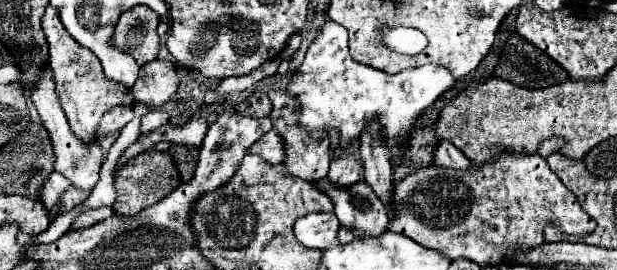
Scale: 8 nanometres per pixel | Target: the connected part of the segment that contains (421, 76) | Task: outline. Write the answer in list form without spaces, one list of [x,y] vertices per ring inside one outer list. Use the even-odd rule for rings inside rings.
[[[326,22],[306,52],[304,62],[298,66],[292,80],[286,84],[286,92],[300,104],[298,124],[306,130],[340,130],[338,148],[348,148],[354,140],[360,140],[362,132],[370,122],[378,120],[382,126],[382,138],[388,148],[390,160],[402,158],[408,146],[410,132],[418,116],[430,108],[444,92],[456,84],[456,78],[436,64],[426,64],[420,68],[408,68],[400,74],[384,74],[376,68],[364,66],[352,60],[348,50],[348,32],[336,22]]]

